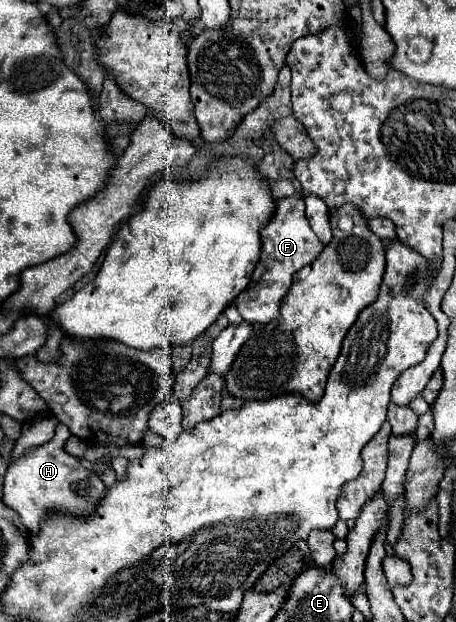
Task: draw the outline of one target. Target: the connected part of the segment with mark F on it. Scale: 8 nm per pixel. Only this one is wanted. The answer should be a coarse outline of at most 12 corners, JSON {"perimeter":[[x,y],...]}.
{"perimeter":[[301,193],[261,229],[261,261],[235,299],[249,323],[273,321],[293,275],[323,251]]}

